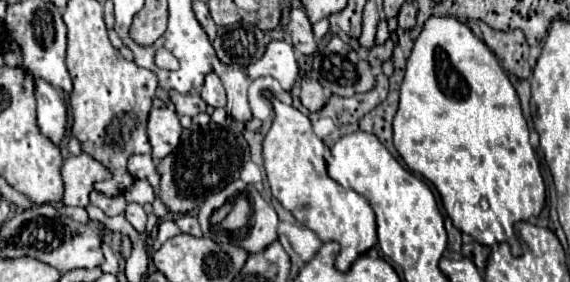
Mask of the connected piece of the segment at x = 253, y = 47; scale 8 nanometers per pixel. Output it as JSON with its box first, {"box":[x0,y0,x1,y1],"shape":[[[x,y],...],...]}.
{"box":[213,24,267,68],"shape":[[[233,24],[217,28],[213,48],[223,64],[239,64],[247,68],[249,64],[255,64],[263,56],[267,40],[265,32],[261,32],[253,24]]]}

